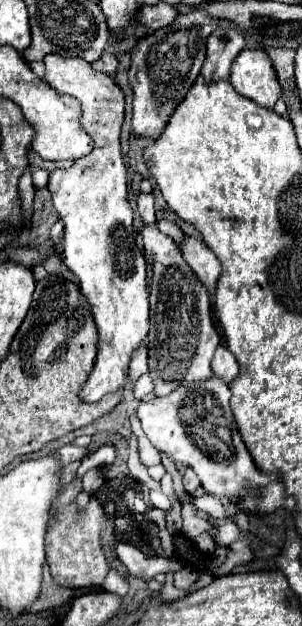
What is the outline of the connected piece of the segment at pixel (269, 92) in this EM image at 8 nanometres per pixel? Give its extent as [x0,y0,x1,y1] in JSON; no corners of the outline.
[229,49,281,107]

